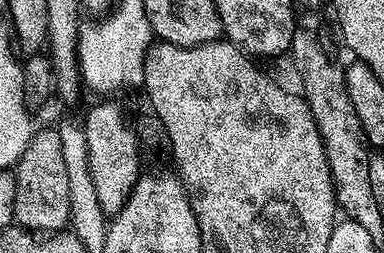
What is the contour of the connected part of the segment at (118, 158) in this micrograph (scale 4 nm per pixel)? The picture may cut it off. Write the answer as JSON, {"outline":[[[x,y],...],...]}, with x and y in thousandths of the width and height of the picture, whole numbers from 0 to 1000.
{"outline":[[[294,403],[247,415],[216,470],[224,522],[224,593],[232,601],[234,692],[242,696],[255,802],[284,854],[307,846],[333,791],[365,688],[367,565],[349,502],[331,482],[318,435]]]}

